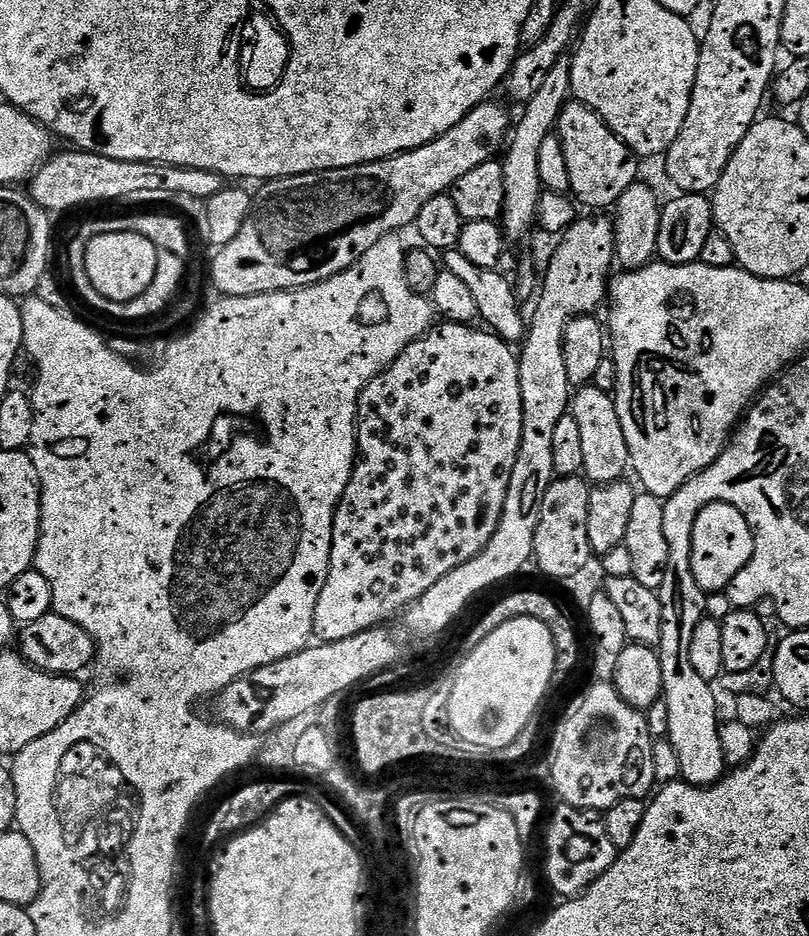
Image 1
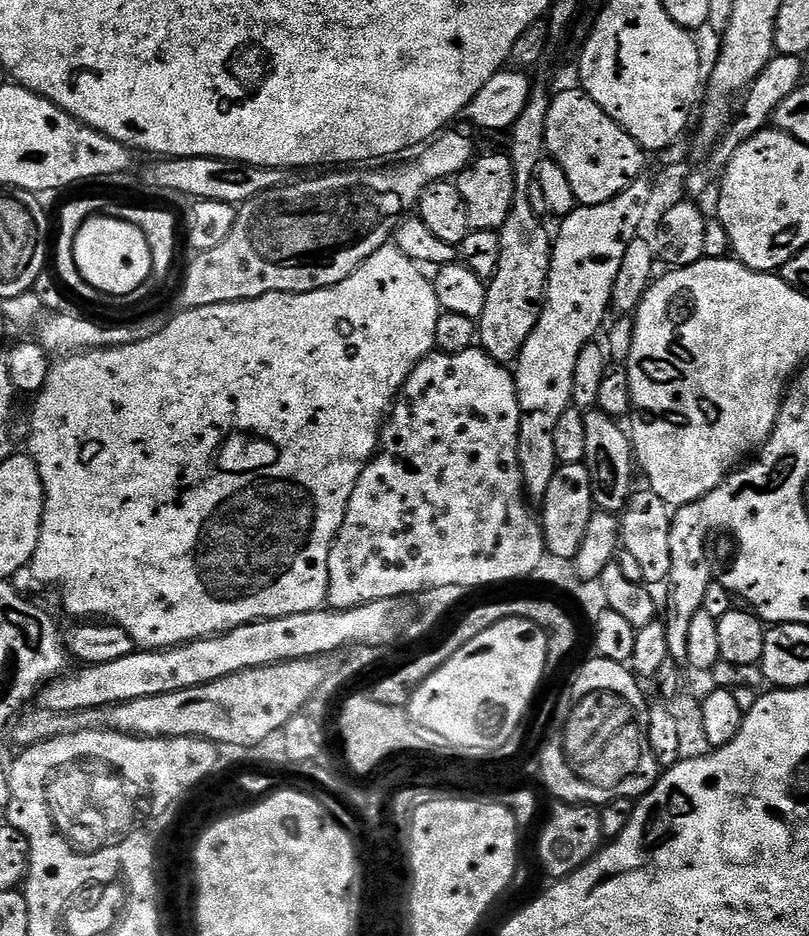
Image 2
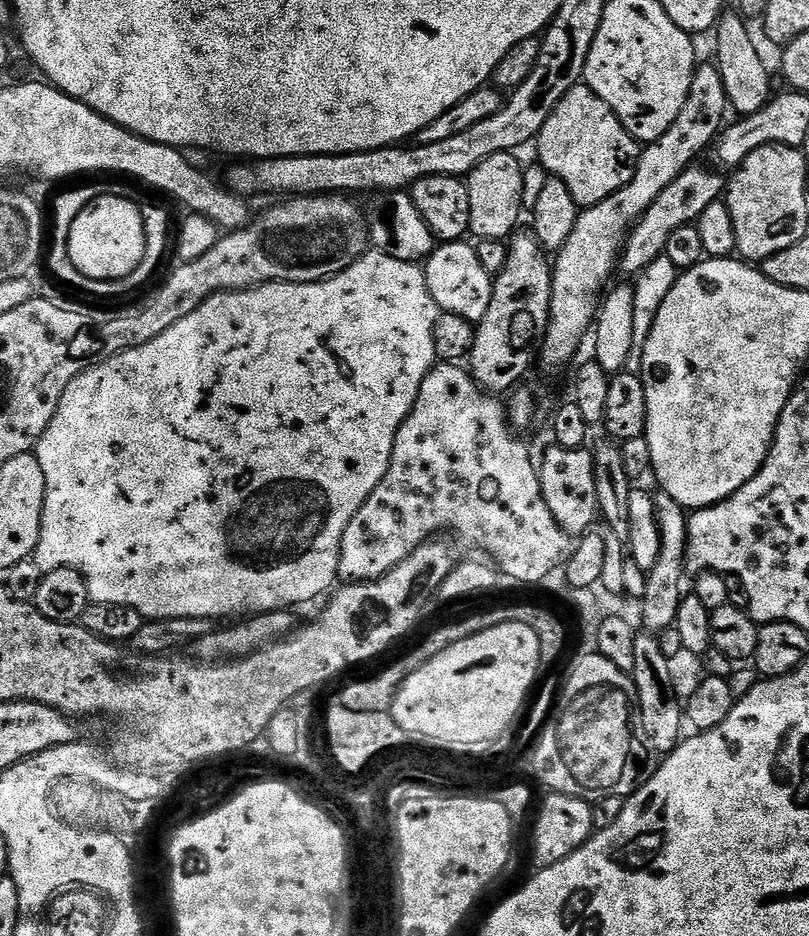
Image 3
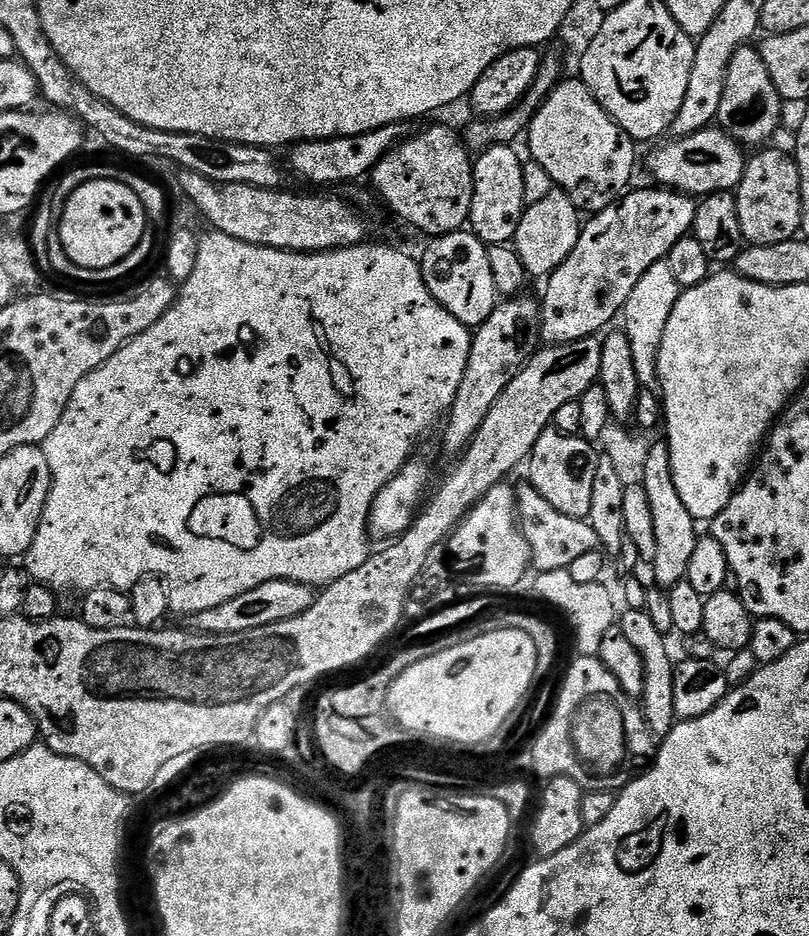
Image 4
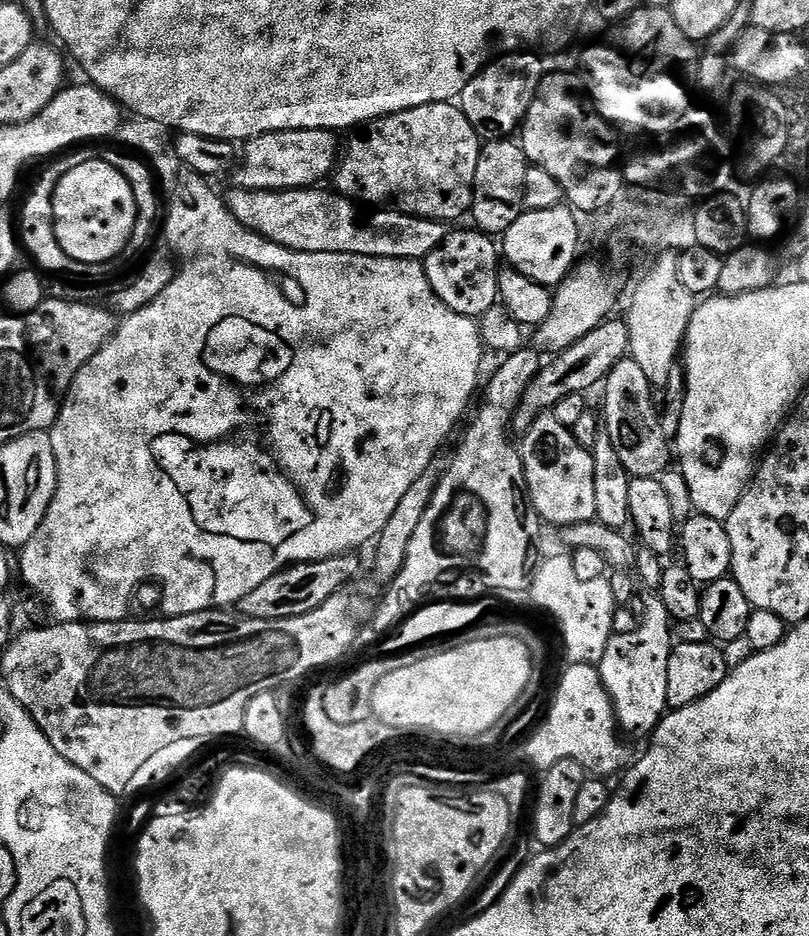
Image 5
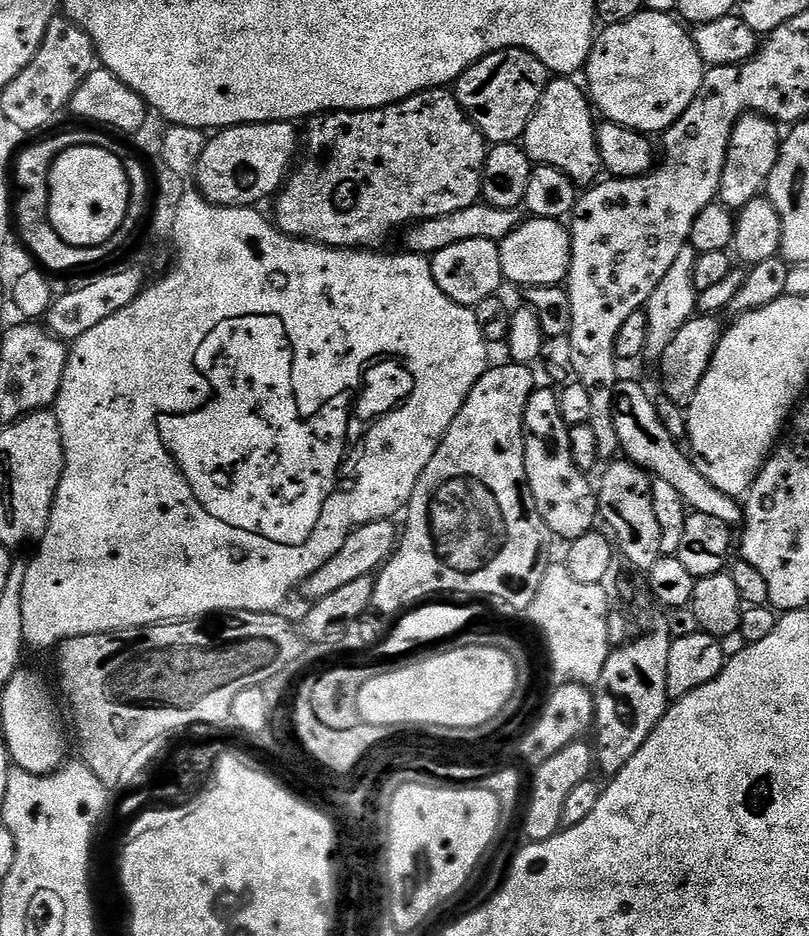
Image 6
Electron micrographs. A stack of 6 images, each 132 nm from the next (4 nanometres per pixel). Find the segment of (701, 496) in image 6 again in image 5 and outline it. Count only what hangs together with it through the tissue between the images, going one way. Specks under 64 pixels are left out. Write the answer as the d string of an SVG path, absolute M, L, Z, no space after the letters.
M625 358L608 371L603 388L602 428L610 434L610 442L618 458L622 458L622 466L626 466L629 476L659 477L664 474L660 472L667 470L668 459L673 459L674 452L670 439L662 434L658 409L652 401L653 387L646 382L646 373L638 367L638 362Z

